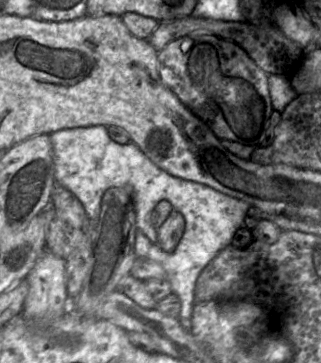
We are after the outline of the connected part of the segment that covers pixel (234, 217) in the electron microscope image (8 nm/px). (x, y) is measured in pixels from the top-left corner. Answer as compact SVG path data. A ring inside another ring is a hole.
M103 125L61 129L50 134L50 140L56 182L76 196L91 221L99 218L103 197L110 189L132 187L137 226L136 258L153 260L163 266L171 293L177 295L181 303L178 322L190 331L197 278L220 251L231 245L235 232L242 228L251 206L204 184L168 174L146 157L136 144L113 141L108 134L108 127ZM161 200L169 201L185 220L185 231L173 252L165 252L159 247L158 230L150 223L150 214Z

